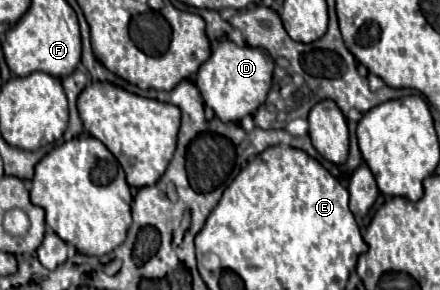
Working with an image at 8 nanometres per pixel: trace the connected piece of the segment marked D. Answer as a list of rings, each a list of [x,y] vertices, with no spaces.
[[[222,40],[206,62],[200,64],[196,74],[196,88],[200,90],[204,104],[214,110],[222,122],[240,122],[242,116],[254,114],[264,104],[272,86],[274,62],[264,48],[240,48],[230,40]]]

